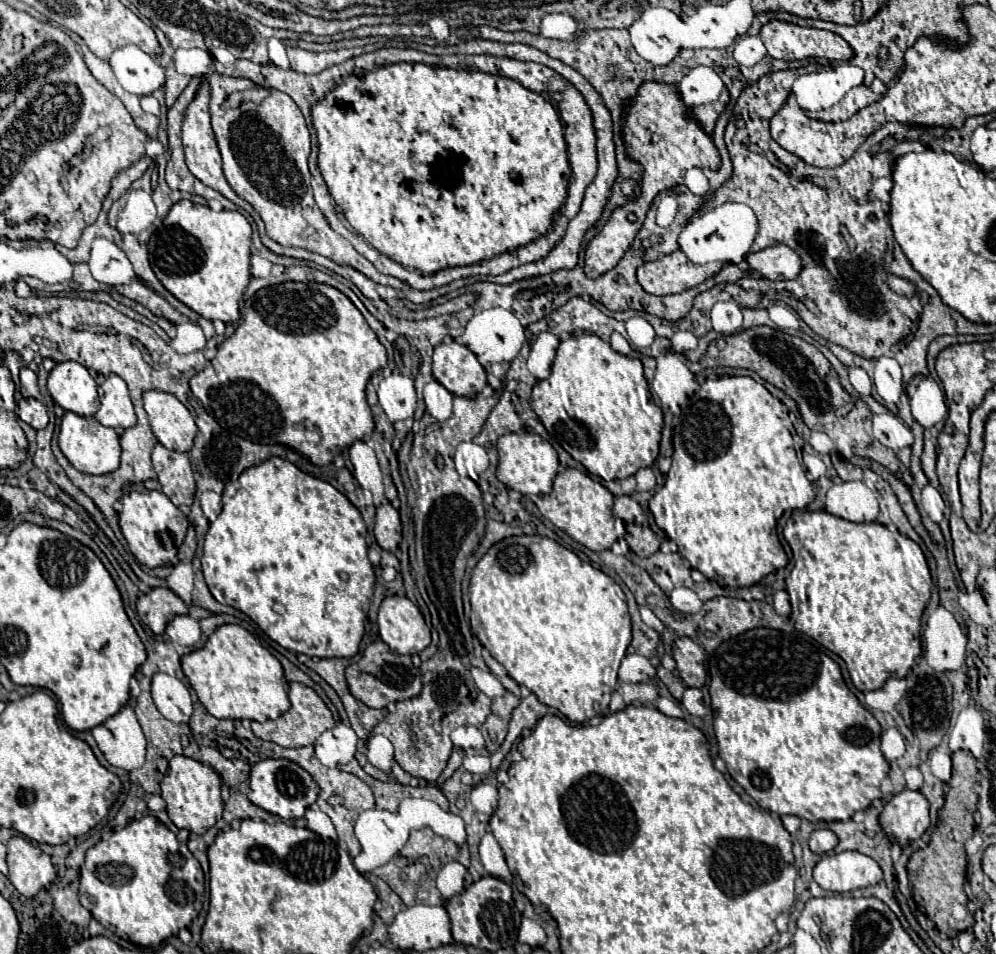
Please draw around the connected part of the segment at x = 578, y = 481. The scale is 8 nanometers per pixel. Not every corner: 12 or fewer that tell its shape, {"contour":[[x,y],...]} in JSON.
{"contour":[[566,468],[534,502],[594,552],[624,536],[614,496]]}

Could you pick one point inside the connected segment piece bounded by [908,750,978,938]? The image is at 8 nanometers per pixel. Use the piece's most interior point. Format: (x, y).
(937, 880)

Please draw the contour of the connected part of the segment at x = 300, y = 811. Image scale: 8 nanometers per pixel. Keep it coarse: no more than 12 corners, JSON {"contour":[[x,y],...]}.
{"contour":[[292,760],[250,770],[252,804],[298,820],[318,798],[314,778]]}

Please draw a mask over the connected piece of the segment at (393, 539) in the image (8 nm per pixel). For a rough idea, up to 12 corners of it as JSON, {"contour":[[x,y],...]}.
{"contour":[[388,500],[376,508],[376,542],[394,552],[402,539],[400,514]]}

